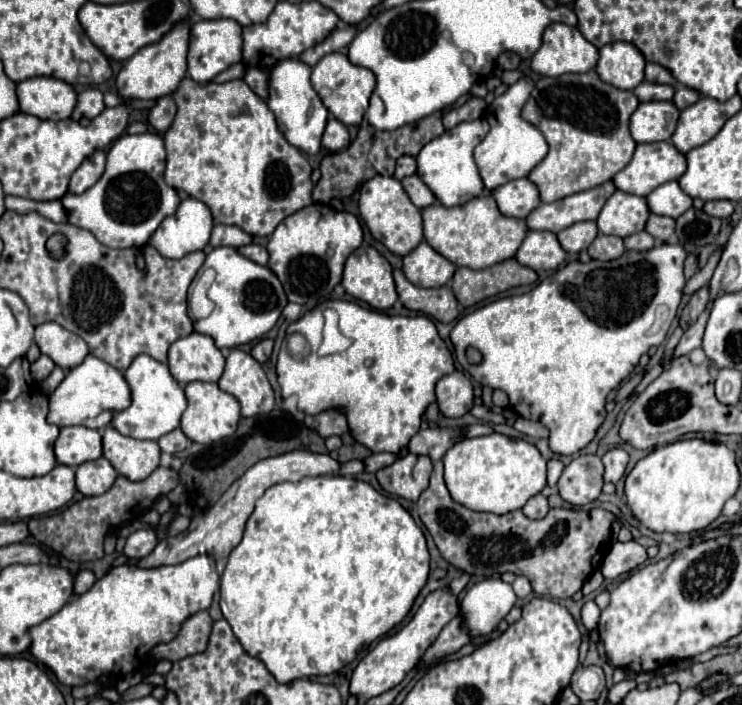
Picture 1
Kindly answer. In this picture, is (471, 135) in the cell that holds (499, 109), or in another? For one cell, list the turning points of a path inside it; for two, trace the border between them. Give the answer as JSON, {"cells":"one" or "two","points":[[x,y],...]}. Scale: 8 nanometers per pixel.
{"cells":"two","points":[[485,117],[489,122],[490,131],[482,142],[474,148],[473,155],[486,190]]}

